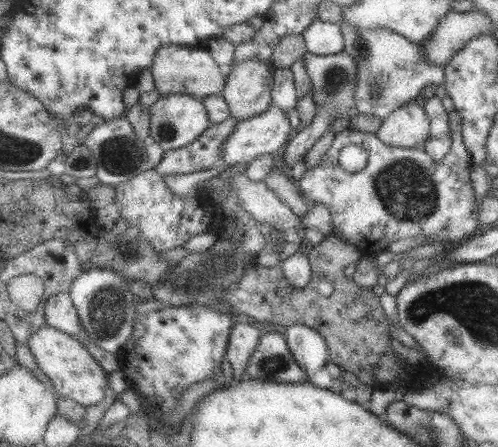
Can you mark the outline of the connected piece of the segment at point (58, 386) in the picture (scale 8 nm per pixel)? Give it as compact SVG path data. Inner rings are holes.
M49 325L41 327L28 343L35 354L42 373L47 375L47 382L53 383L57 398L68 397L84 407L101 403L105 399L104 389L109 387L108 374L103 374L104 367L95 356L74 335Z

